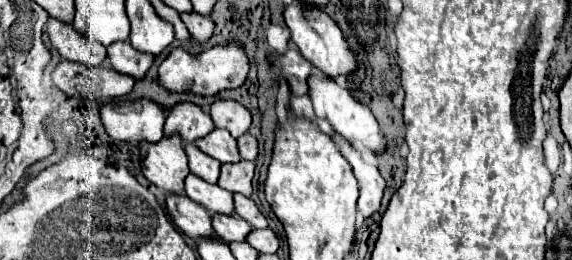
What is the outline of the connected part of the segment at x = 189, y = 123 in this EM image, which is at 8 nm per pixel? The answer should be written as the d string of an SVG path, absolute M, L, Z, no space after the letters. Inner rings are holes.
M178 102L176 106L172 106L164 124L164 134L178 132L186 142L194 142L212 130L214 122L210 114L206 114L198 104L192 102Z

